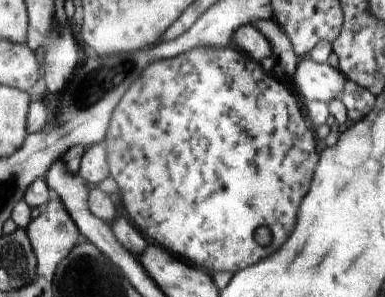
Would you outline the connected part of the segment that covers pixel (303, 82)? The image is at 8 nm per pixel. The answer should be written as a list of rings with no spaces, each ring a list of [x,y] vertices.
[[[304,59],[298,63],[290,83],[296,87],[296,93],[304,99],[304,103],[320,101],[328,105],[334,97],[340,95],[346,79],[338,69],[330,67],[328,63]]]

